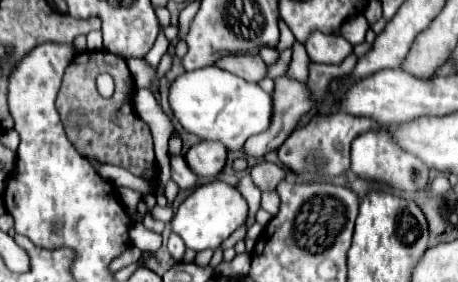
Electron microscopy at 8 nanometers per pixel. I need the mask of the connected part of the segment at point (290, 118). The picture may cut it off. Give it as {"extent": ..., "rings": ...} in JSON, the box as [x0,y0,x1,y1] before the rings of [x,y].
{"extent":[241,76,311,158],"rings":[[[281,76],[275,80],[273,92],[273,124],[263,134],[257,134],[245,142],[241,152],[245,156],[261,158],[267,152],[275,152],[289,132],[295,128],[297,120],[311,108],[307,88],[301,82]]]}

